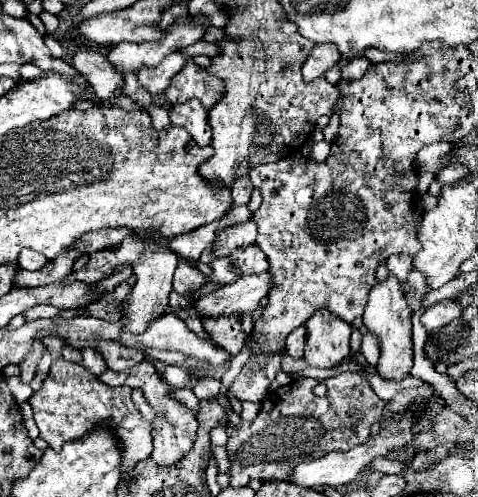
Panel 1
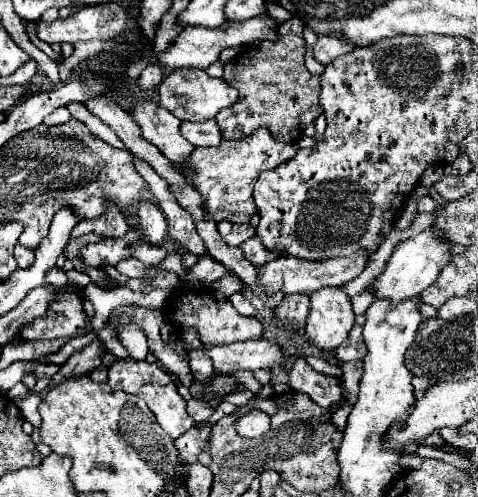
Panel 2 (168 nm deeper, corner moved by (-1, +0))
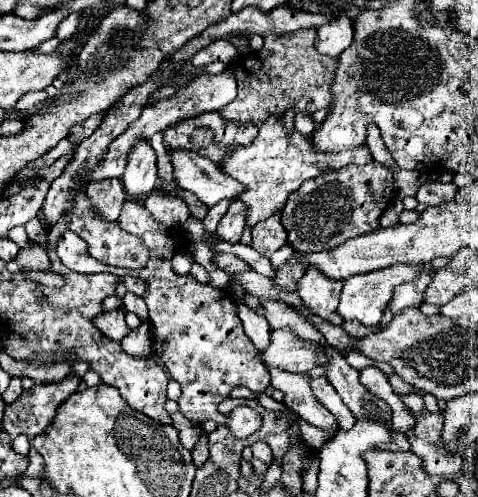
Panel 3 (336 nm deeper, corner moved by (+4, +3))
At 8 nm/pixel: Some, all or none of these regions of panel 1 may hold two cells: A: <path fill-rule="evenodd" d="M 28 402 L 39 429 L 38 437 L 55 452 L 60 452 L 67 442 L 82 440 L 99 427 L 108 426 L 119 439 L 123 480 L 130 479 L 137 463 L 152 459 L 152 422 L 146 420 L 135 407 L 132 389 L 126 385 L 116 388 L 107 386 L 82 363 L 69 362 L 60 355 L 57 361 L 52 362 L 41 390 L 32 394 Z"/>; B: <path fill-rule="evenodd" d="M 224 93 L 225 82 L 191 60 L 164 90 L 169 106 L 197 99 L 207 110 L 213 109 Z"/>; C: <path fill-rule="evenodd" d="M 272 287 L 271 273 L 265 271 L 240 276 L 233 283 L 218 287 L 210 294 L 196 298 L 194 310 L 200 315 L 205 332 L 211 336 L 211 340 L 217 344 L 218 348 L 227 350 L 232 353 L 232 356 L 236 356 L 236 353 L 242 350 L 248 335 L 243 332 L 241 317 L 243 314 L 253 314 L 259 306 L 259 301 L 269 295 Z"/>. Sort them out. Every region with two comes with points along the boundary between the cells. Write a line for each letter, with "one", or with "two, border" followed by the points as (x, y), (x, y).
A: one
B: one
C: two, border (200, 315), (231, 314), (240, 317)

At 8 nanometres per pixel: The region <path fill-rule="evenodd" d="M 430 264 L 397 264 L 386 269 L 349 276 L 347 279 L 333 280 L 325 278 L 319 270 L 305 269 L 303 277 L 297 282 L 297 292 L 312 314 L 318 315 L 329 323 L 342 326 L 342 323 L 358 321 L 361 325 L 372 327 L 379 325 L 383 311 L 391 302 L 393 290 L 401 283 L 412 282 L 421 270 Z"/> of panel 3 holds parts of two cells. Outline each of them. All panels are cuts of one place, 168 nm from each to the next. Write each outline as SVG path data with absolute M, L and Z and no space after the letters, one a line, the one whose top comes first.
M397 264L386 269L370 271L369 273L349 276L343 280L343 288L340 293L340 301L336 314L341 316L342 323L358 321L361 325L372 327L379 325L383 317L383 311L391 302L393 290L401 283L412 282L420 275L421 270L429 268L430 264Z
M305 269L296 290L312 314L333 325L342 326L341 316L336 314L342 288L342 281L325 278L316 269Z

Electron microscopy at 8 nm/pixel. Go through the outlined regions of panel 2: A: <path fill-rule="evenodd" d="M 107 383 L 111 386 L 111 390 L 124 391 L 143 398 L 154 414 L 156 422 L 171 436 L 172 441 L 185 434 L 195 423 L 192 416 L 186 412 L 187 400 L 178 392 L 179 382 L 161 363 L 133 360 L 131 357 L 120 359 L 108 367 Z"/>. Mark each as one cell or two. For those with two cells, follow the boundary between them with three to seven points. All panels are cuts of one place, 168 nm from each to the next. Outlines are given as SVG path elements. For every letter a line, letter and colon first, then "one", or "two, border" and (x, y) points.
A: one

